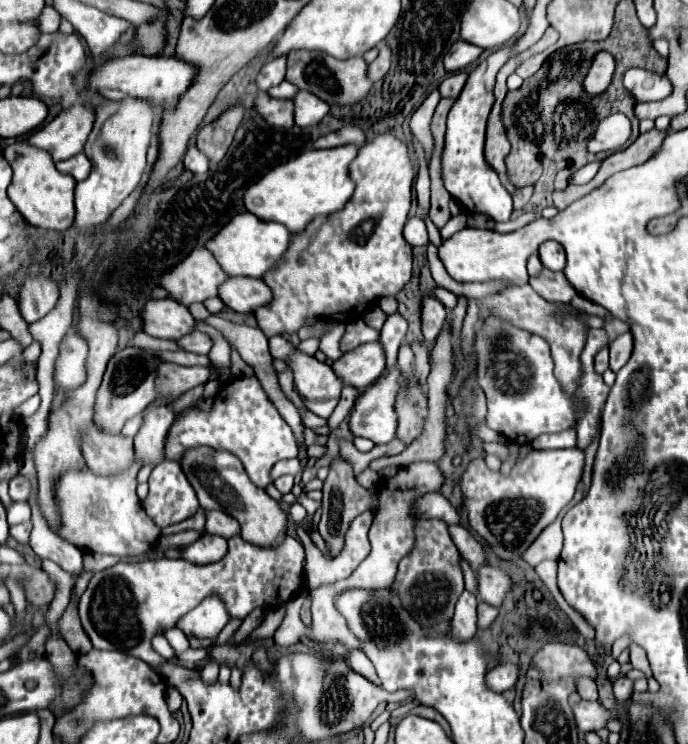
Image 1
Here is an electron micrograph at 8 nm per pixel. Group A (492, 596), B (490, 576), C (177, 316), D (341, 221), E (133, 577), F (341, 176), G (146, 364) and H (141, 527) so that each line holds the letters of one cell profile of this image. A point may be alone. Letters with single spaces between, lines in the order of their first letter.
A B
C
D
E
F
G
H

